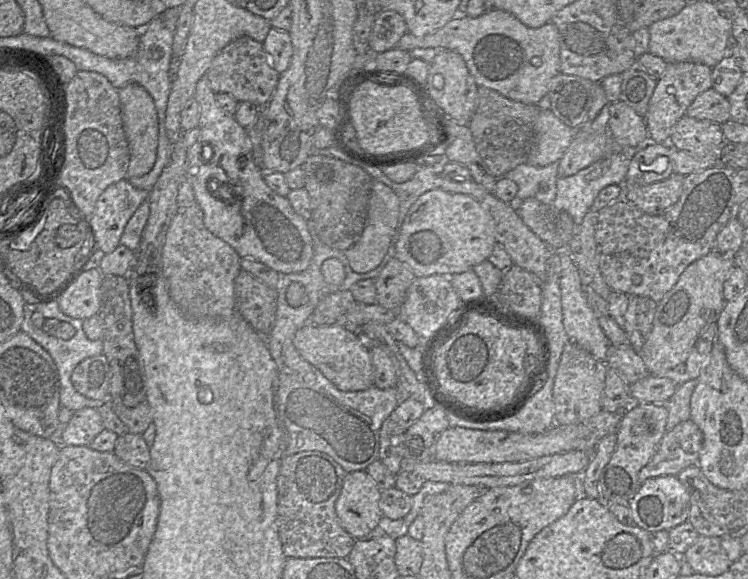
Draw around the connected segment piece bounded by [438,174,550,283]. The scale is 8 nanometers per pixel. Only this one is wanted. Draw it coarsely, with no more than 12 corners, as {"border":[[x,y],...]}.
{"border":[[473,180],[438,188],[475,198],[493,216],[496,243],[544,281],[549,247],[506,203]]}

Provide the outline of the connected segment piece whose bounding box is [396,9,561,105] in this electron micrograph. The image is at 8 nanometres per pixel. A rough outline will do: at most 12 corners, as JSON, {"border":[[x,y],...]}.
{"border":[[500,9],[396,47],[455,51],[478,87],[537,105],[560,34]]}

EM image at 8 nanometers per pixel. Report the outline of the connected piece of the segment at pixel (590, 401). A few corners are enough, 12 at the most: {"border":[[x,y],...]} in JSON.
{"border":[[565,344],[553,385],[554,425],[602,411],[607,368]]}

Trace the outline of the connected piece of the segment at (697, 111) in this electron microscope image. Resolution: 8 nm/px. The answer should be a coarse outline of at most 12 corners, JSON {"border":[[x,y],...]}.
{"border":[[711,88],[694,99],[686,115],[724,124],[727,97]]}

